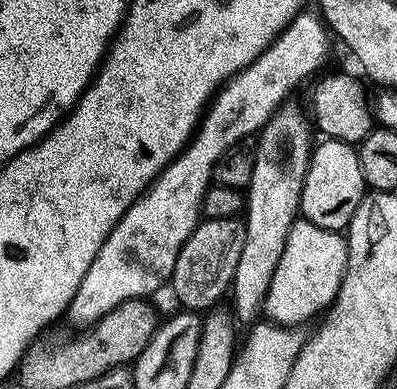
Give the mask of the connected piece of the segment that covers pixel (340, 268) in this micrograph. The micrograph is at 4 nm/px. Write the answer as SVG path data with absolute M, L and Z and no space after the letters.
M304 219L294 221L279 267L275 267L275 275L271 275L271 287L267 287L264 316L274 325L301 327L316 313L324 314L337 298L348 254L349 242L340 232L315 227L315 223Z

